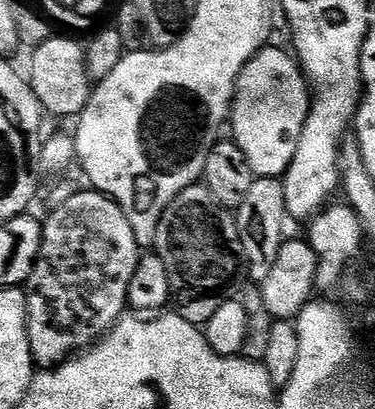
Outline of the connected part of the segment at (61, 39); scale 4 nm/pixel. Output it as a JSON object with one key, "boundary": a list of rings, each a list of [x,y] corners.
{"boundary":[[[51,35],[50,39],[33,49],[34,57],[30,60],[28,83],[43,109],[54,116],[77,117],[90,101],[92,81],[86,73],[86,50],[80,43],[69,40],[66,36]]]}

